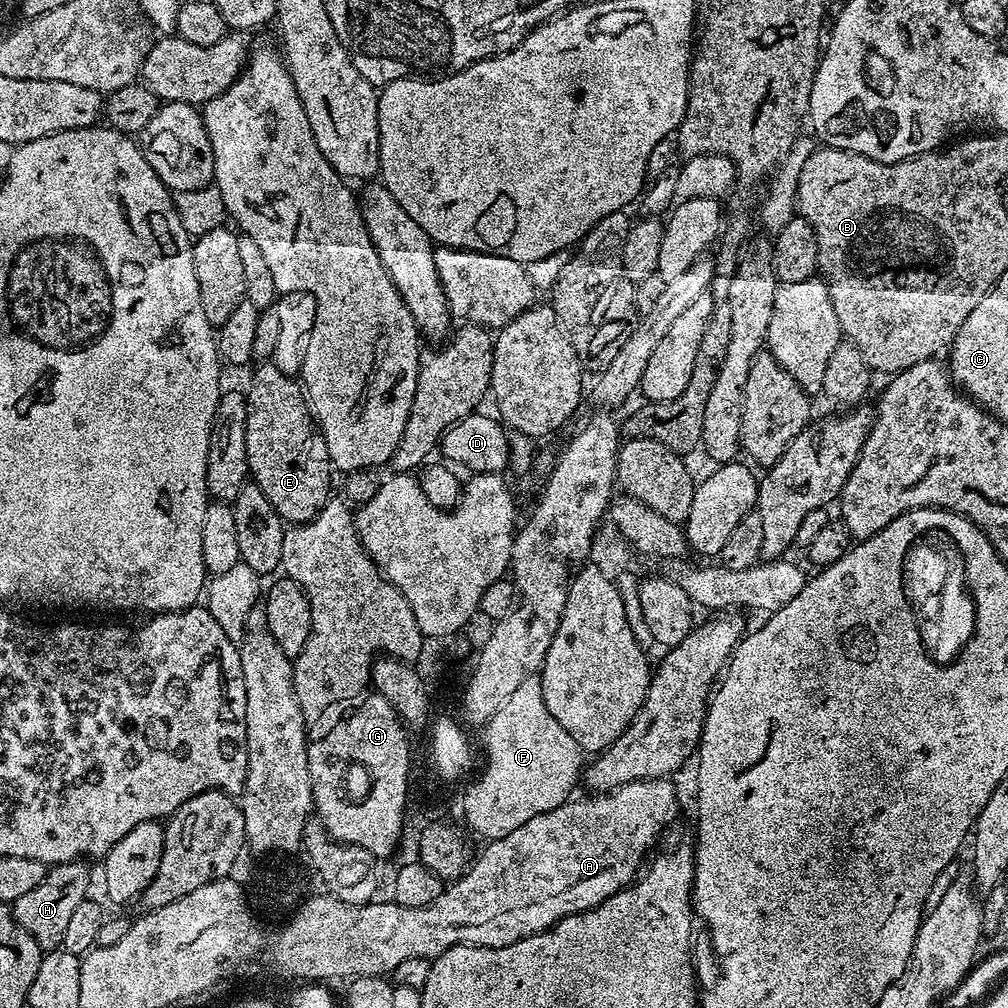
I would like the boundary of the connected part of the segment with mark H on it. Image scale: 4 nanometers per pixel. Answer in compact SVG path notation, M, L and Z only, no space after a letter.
M72 860L69 864L54 864L47 874L29 890L11 904L12 918L16 924L26 930L38 942L42 950L56 950L62 945L62 934L66 934L66 926L70 923L70 913L78 906L78 902L89 899L88 868L84 860Z

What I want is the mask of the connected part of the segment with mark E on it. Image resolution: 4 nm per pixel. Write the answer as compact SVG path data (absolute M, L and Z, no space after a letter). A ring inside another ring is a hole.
M260 362L255 365L256 373L252 376L252 381L246 387L246 395L248 397L248 409L246 410L246 458L248 459L248 475L251 483L258 486L258 490L262 490L262 494L266 494L266 498L270 498L270 506L274 506L274 510L280 515L281 520L287 522L289 525L295 526L304 524L307 520L313 520L322 510L322 506L328 503L332 492L332 475L334 469L332 467L332 459L326 450L326 442L324 435L320 433L320 429L316 426L316 421L312 414L312 409L308 406L307 395L299 383L296 384L273 362Z

